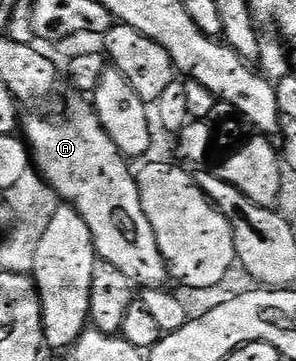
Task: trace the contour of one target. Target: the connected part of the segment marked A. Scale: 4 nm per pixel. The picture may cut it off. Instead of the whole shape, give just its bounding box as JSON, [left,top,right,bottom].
[23,103,171,287]

